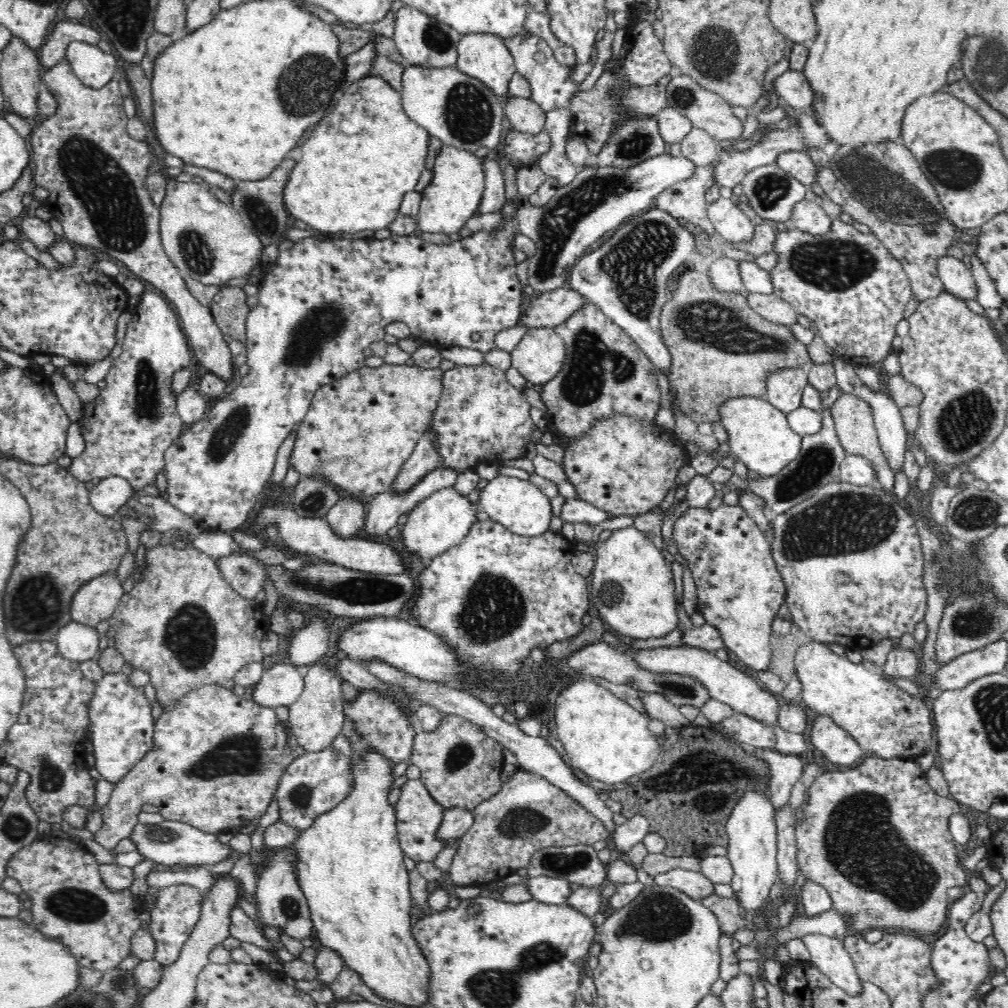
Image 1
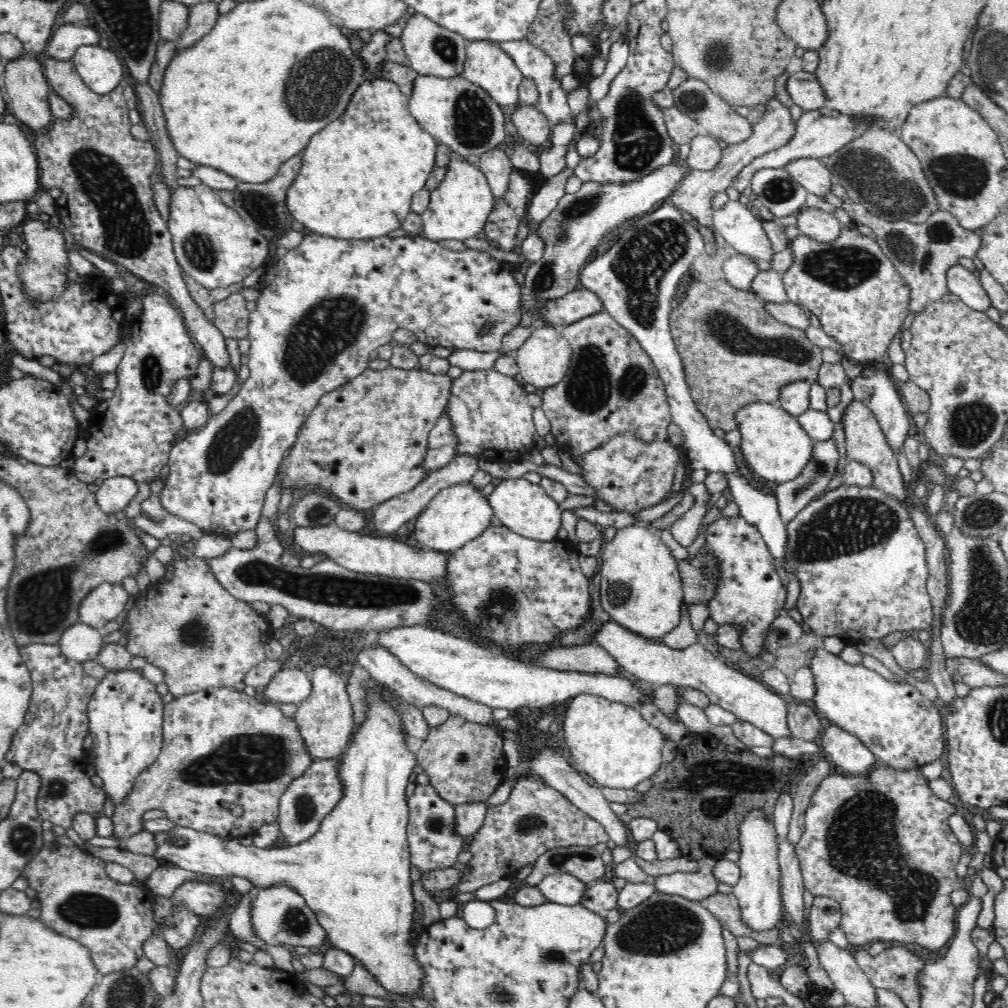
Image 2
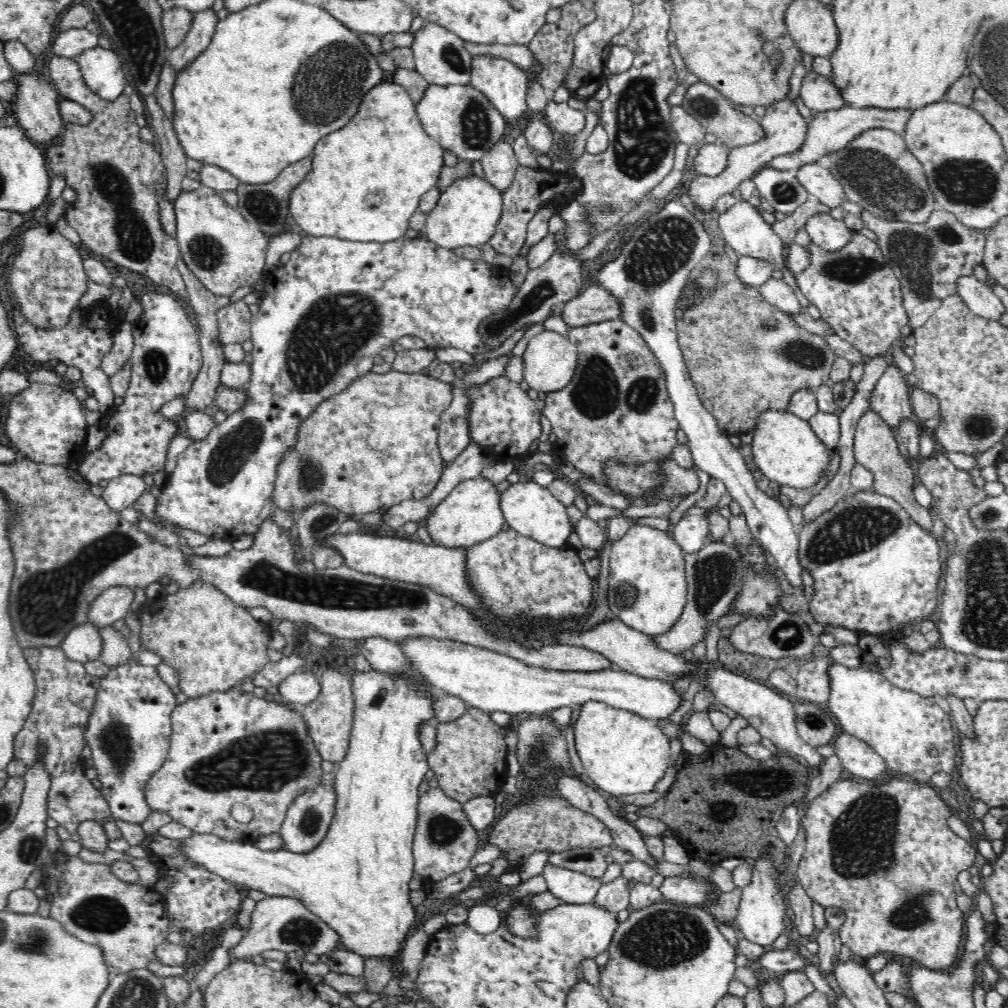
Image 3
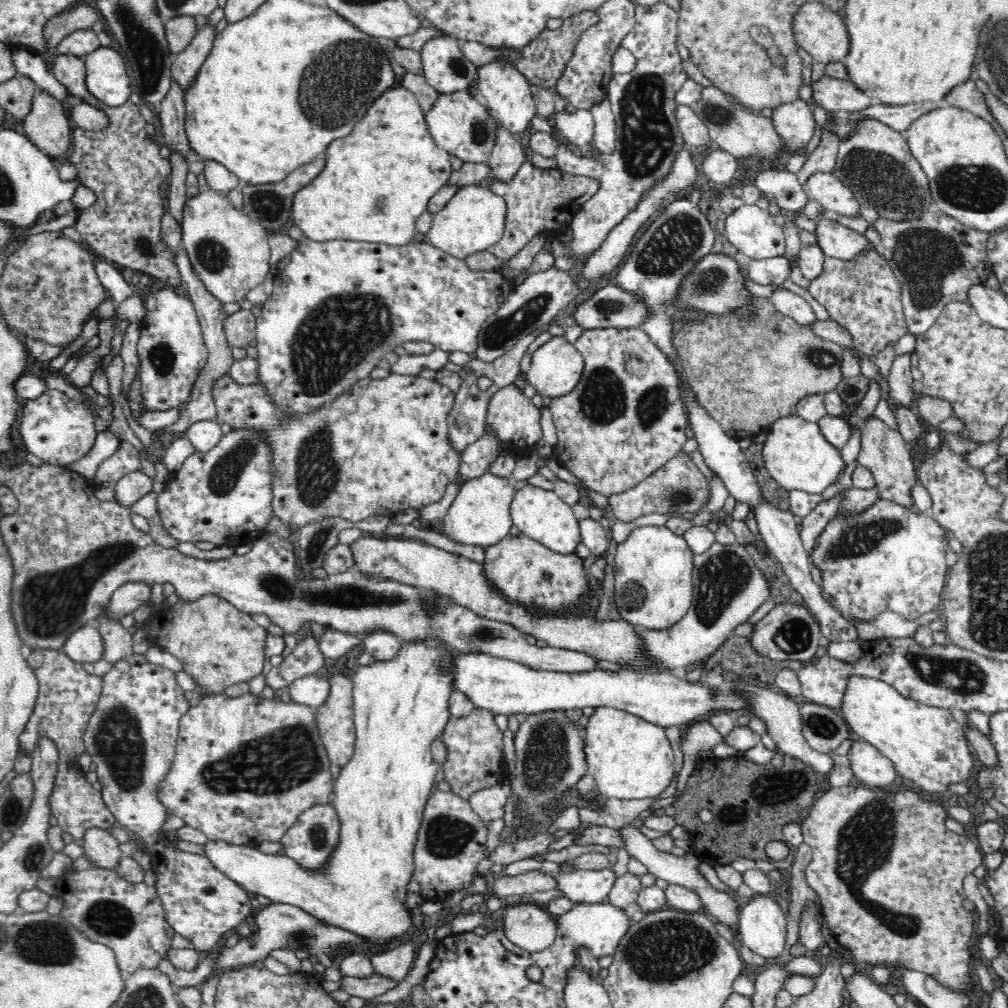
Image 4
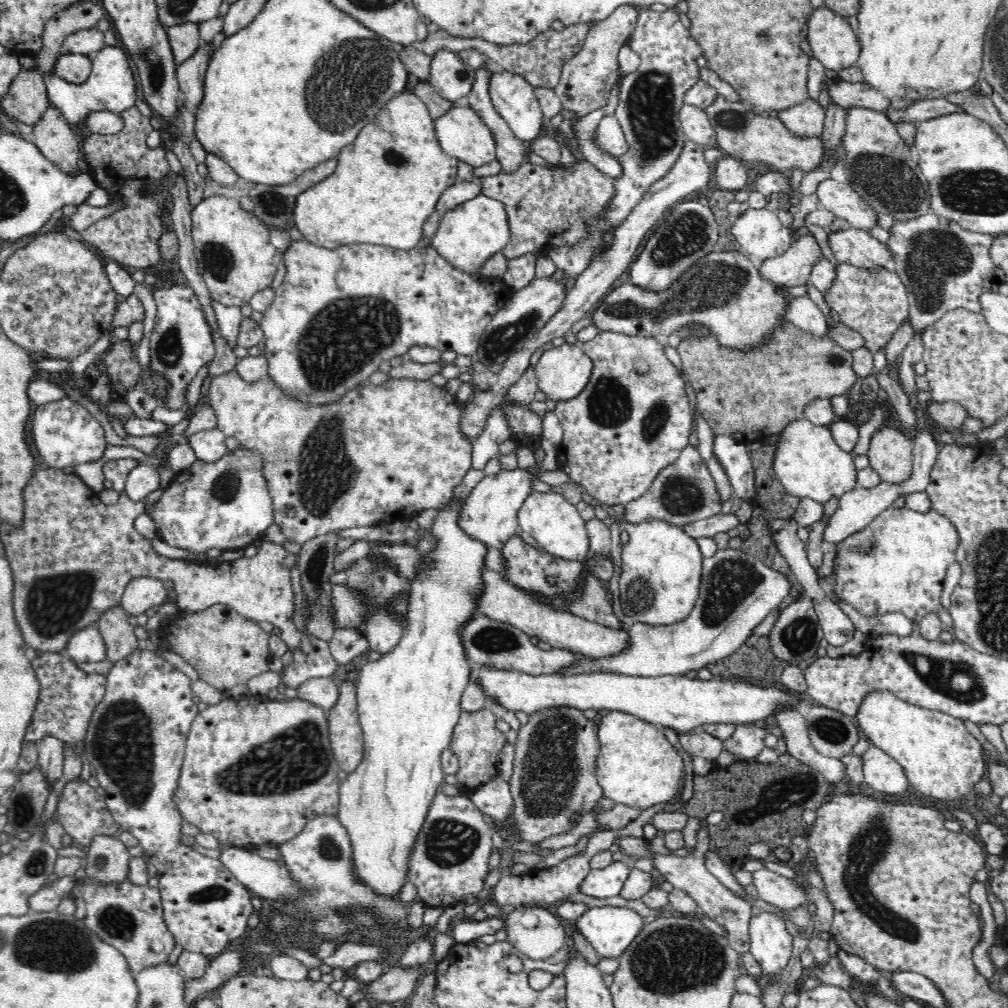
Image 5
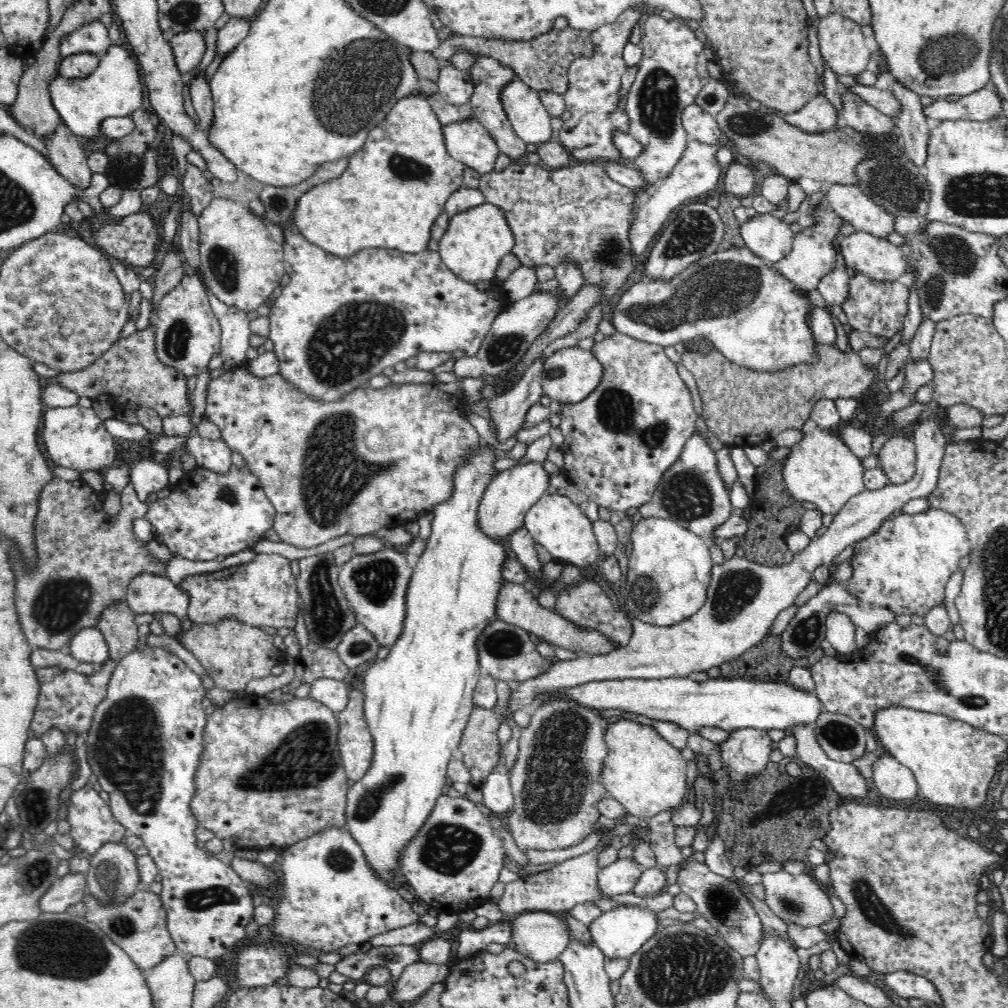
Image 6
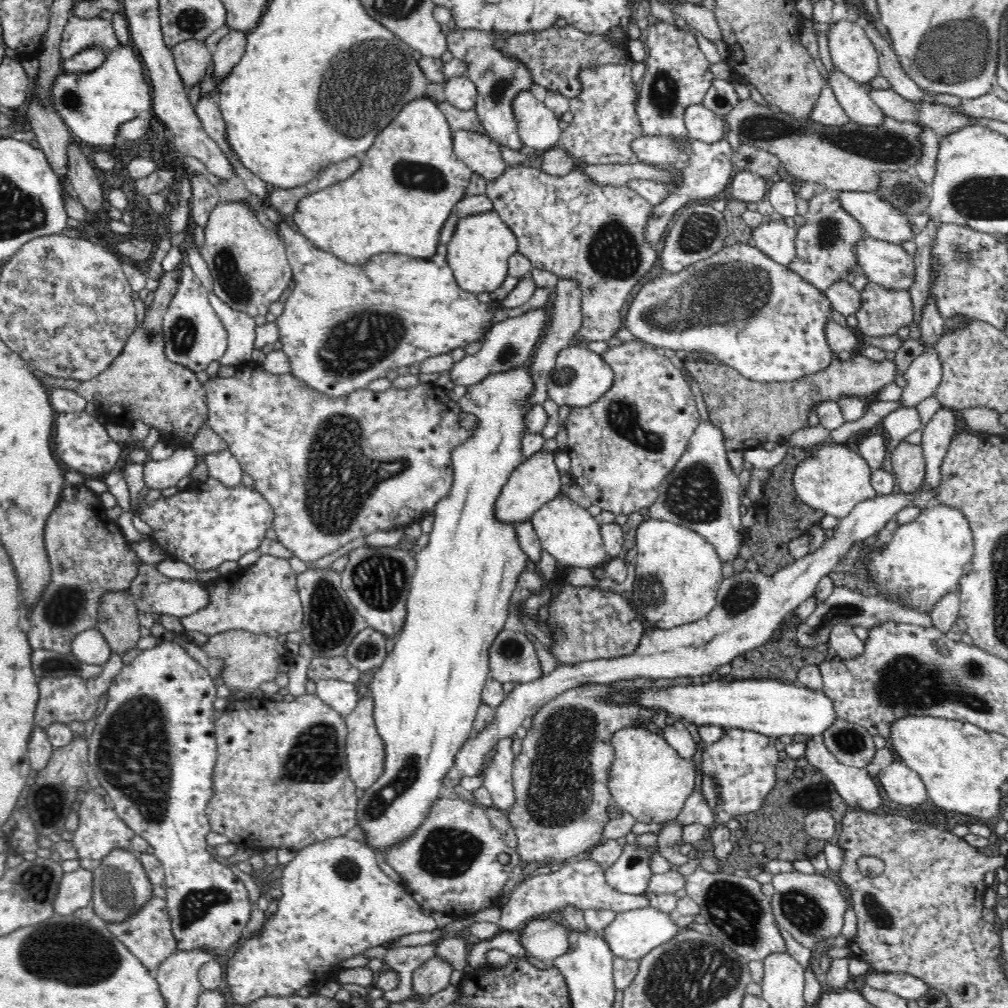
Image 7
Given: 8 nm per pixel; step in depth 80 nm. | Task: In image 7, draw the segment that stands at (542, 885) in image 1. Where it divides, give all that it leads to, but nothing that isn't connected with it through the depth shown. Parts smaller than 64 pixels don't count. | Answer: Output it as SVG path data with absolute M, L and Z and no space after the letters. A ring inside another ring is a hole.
M626 843L618 860L605 870L605 881L621 893L646 894L653 874L648 861L652 854L657 854L656 845L644 848Z

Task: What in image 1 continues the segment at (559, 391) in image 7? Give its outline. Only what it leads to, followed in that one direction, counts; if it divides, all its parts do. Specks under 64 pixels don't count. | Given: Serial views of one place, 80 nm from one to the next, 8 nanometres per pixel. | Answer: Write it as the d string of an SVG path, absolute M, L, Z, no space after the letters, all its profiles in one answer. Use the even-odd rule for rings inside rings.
M529 328L510 353L511 366L532 384L548 382L564 362L564 340L554 328Z

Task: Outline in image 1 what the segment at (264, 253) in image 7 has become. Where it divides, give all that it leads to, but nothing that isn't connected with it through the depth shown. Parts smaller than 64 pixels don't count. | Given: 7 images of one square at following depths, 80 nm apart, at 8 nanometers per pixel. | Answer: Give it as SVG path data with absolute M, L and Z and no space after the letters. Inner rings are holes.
M168 177L165 197L157 212L157 228L160 228L160 240L164 245L164 252L184 279L190 277L205 285L219 286L232 278L246 276L254 266L262 265L260 258L264 246L260 239L244 224L233 205L216 199L205 183L178 182L175 178Z

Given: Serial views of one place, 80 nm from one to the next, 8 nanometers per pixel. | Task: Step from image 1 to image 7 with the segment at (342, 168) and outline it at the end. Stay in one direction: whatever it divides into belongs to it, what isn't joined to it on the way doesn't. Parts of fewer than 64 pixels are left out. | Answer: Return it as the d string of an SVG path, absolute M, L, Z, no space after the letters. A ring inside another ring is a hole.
M428 96L405 103L388 126L376 133L373 146L360 155L357 170L332 186L322 187L300 199L292 220L313 245L348 263L363 263L381 251L406 254L412 258L429 258L440 244L440 230L452 208L462 200L473 170L453 153L451 128L436 101Z

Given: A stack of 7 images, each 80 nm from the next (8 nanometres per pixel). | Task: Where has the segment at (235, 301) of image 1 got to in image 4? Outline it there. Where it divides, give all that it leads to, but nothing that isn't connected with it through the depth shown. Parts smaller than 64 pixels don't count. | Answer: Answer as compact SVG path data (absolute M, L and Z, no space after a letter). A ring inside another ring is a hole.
M241 309L222 319L226 341L231 347L245 348L256 338L256 317Z

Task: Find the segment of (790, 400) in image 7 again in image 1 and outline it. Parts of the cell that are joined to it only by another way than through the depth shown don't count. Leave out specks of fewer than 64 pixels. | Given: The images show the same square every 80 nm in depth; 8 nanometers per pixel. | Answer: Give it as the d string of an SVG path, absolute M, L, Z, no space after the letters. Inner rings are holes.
M694 270L686 272L676 284L672 300L664 302L657 319L661 342L669 354L668 378L671 401L678 410L690 416L697 424L716 422L717 406L732 395L751 395L765 398L766 374L776 368L807 368L812 365L806 345L796 340L786 325L776 324L762 318L748 305L743 292L730 293L717 290L708 275Z

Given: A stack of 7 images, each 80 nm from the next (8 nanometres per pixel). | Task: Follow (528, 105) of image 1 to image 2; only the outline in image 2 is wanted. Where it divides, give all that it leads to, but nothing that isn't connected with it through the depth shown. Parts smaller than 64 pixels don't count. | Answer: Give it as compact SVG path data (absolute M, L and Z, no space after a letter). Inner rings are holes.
M518 104L508 113L508 118L516 126L519 136L527 140L529 144L534 144L534 147L546 147L550 143L551 126L548 119L536 106Z

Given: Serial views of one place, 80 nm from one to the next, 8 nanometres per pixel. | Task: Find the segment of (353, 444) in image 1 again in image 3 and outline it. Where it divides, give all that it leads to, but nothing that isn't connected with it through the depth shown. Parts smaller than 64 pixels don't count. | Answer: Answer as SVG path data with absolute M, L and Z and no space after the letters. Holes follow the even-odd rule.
M394 369L384 374L370 371L350 382L300 421L296 444L284 453L277 466L274 508L290 511L297 517L315 503L324 503L348 518L359 518L372 512L386 513L402 501L426 499L448 465L440 455L438 428L442 412L453 399L453 387L448 380L431 374L406 374Z

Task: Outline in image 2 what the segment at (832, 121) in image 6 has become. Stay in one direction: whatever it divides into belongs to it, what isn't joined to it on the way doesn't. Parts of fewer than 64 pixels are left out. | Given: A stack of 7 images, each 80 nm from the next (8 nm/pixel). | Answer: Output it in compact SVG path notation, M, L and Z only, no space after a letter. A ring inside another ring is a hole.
M772 98L765 103L765 112L761 114L761 119L755 125L752 125L752 133L739 144L728 145L723 150L720 162L709 171L700 171L691 169L690 172L679 182L675 191L672 192L668 203L676 206L682 212L688 212L692 220L697 220L700 224L713 231L715 243L718 247L723 247L725 242L722 235L716 230L713 224L712 198L717 192L724 192L726 188L732 186L732 180L740 174L744 166L750 165L757 157L763 156L768 152L787 146L790 138L796 132L796 121L792 119L790 109L776 98Z

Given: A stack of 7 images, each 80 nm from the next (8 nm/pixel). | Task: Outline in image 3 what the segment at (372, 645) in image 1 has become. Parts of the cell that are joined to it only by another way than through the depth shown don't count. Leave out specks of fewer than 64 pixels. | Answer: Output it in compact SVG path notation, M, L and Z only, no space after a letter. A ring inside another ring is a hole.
M413 636L414 640L408 640L404 646L404 654L406 654L406 658L412 662L412 670L420 673L420 676L424 677L426 682L430 683L430 686L436 688L438 691L446 692L446 694L450 694L452 696L456 696L462 699L471 709L480 709L489 713L492 712L506 712L509 715L518 715L522 714L522 712L526 712L526 714L540 716L543 713L549 714L551 711L556 710L557 708L562 708L562 706L574 707L576 703L588 702L589 699L595 699L596 702L604 702L607 703L608 706L619 707L620 710L628 710L632 711L634 714L639 714L640 716L646 717L651 721L656 720L668 720L672 714L674 714L674 710L680 706L680 702L682 702L682 693L674 691L673 682L670 681L660 681L660 680L652 680L644 677L638 677L635 674L630 674L626 671L614 671L610 668L604 669L596 672L564 672L561 670L546 670L541 669L535 666L528 666L525 662L520 662L514 658L510 658L508 655L500 654L494 650L486 650L480 646L472 646L470 643L460 643L456 642L456 640L452 639L436 639L433 636Z

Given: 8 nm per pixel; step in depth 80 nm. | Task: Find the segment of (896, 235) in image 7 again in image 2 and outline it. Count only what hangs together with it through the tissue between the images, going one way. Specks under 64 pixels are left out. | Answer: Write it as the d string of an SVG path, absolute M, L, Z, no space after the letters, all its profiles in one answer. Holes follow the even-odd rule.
M802 158L784 166L790 176L809 193L824 199L824 194L832 192L830 171L820 159Z

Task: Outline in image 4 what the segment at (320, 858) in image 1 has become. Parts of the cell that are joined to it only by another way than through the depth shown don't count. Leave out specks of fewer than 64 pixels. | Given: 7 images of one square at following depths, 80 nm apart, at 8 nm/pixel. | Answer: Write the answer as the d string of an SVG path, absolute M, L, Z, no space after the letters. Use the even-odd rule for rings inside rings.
M416 640L403 643L392 660L360 665L352 676L355 751L349 762L341 767L342 772L334 784L332 805L340 819L340 832L324 866L307 870L307 867L300 866L282 852L268 855L258 851L257 846L236 845L221 840L208 840L203 844L204 857L248 892L269 898L271 902L299 906L328 925L344 928L356 937L370 938L366 944L368 950L378 951L378 948L388 946L388 942L408 931L412 926L413 901L406 892L406 885L414 870L415 844L424 806L435 788L436 774L440 770L440 767L432 765L434 758L430 748L434 740L440 740L446 722L451 719L448 698L454 693L452 677L436 669L436 666L452 666L450 648L444 642Z

